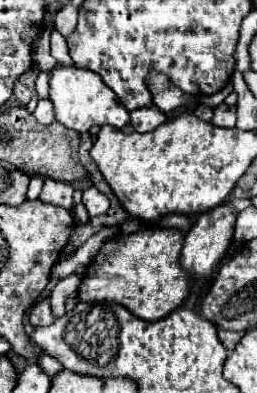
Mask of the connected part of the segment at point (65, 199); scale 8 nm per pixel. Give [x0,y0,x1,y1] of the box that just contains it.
[38,178,74,210]

